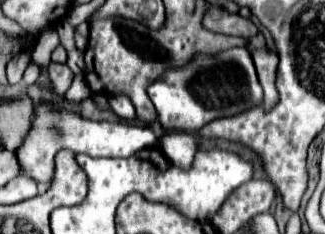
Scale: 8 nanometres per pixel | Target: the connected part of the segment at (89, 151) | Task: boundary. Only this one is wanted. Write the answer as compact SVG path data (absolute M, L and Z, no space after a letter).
M41 101L33 109L31 129L17 149L17 161L27 177L35 179L37 183L49 185L55 173L53 159L59 149L75 149L77 153L85 153L89 157L127 158L139 150L154 146L157 139L153 131L146 126L137 127L126 122L89 121L71 109L63 109L53 103Z

